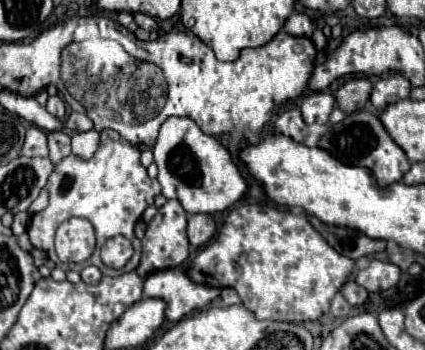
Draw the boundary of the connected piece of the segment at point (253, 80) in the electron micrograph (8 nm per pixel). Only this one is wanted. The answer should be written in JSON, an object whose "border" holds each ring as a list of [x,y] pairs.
{"border":[[[279,31],[275,39],[263,47],[243,49],[241,57],[233,63],[219,61],[211,47],[201,43],[193,33],[167,33],[157,41],[137,41],[137,45],[147,51],[147,61],[161,67],[169,85],[167,103],[155,119],[141,125],[125,125],[109,119],[95,121],[97,131],[113,127],[125,141],[137,147],[153,147],[159,125],[171,115],[195,119],[207,135],[235,133],[243,141],[249,141],[253,135],[261,133],[279,103],[293,101],[303,93],[317,57],[317,49],[309,37],[293,37],[283,31]]]}

